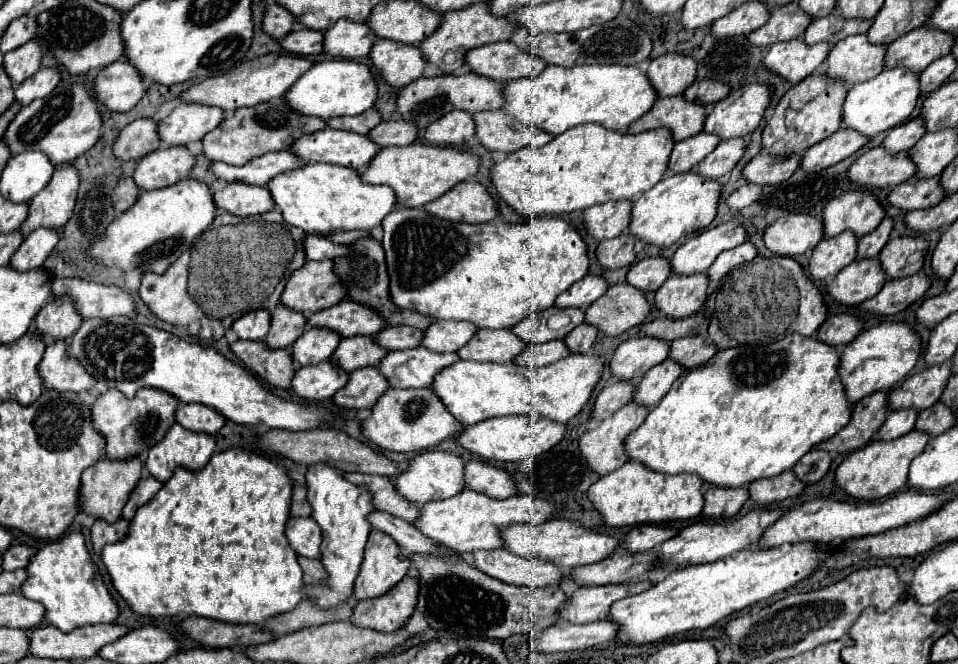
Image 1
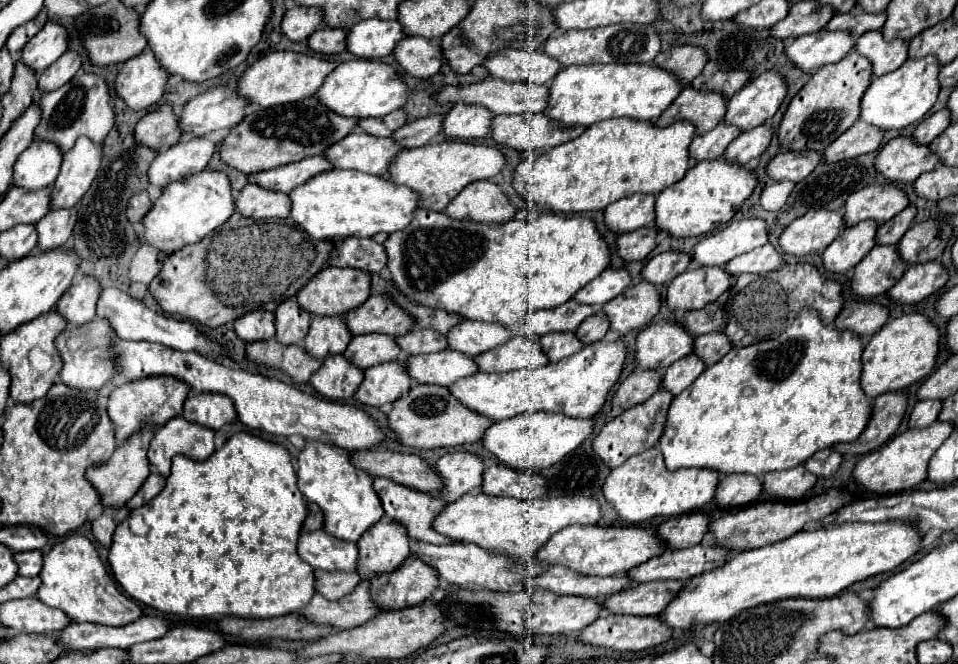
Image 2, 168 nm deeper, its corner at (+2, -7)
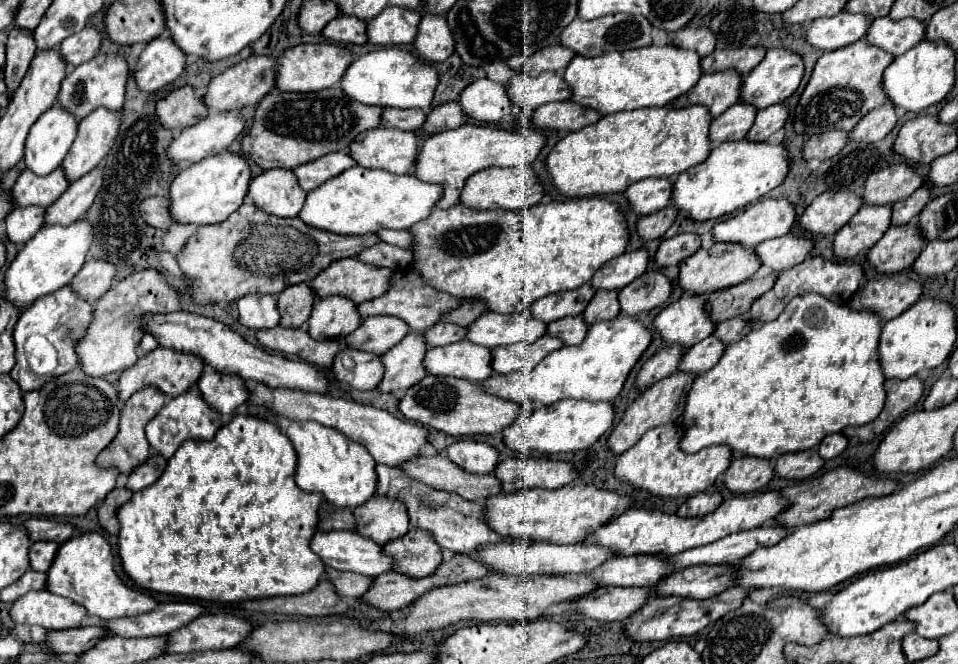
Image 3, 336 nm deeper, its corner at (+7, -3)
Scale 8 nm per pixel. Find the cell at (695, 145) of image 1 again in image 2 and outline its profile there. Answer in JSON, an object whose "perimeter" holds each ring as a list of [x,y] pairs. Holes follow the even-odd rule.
{"perimeter":[[[719,123],[715,129],[697,135],[689,147],[691,151],[691,159],[693,161],[705,161],[705,159],[717,159],[725,155],[725,149],[729,147],[729,143],[739,137],[741,131],[739,127],[731,127],[725,123]]]}

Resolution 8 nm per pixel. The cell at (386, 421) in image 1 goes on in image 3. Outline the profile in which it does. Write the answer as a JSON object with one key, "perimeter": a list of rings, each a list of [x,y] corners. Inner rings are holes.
{"perimeter":[[[426,375],[420,383],[412,385],[398,403],[398,411],[414,423],[432,427],[440,433],[454,437],[472,437],[472,435],[492,435],[510,425],[520,413],[522,407],[492,395],[486,395],[478,383],[454,377],[434,377]]]}

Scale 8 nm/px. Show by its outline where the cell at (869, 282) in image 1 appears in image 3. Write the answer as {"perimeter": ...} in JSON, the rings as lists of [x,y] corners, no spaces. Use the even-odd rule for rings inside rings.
{"perimeter":[[[916,223],[890,227],[884,237],[868,251],[868,263],[876,273],[894,275],[910,269],[920,251],[924,249],[924,239],[916,229]]]}

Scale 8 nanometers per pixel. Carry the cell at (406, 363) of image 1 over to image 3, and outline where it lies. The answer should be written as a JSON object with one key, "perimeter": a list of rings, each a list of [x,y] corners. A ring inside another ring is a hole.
{"perimeter":[[[458,341],[446,347],[432,347],[426,353],[424,369],[432,375],[458,377],[474,383],[484,381],[490,373],[490,349],[470,341]]]}

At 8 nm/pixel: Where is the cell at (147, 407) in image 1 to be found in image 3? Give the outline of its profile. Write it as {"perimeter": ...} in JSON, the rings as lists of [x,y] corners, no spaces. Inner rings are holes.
{"perimeter":[[[158,347],[150,353],[146,353],[144,357],[140,357],[130,369],[126,369],[120,379],[118,379],[118,407],[124,407],[126,399],[130,399],[136,391],[142,391],[146,387],[156,387],[160,389],[166,397],[178,397],[182,393],[186,393],[202,375],[202,359],[196,359],[190,353],[180,353],[174,349],[164,349]]]}

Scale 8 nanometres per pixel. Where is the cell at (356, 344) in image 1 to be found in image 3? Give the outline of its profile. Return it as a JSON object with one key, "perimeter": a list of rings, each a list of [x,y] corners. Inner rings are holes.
{"perimeter":[[[368,317],[362,325],[344,337],[346,345],[358,351],[384,355],[388,349],[398,345],[406,337],[406,323],[394,317]]]}

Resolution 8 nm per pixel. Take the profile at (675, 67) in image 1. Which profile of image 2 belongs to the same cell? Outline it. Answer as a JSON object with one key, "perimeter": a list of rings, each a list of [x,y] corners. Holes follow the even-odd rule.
{"perimeter":[[[673,45],[655,57],[655,65],[673,71],[685,85],[689,85],[705,67],[707,51],[695,45]]]}

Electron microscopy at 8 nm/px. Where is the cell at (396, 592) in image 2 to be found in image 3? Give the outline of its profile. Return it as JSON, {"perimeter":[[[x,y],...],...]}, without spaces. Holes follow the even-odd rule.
{"perimeter":[[[410,529],[404,537],[386,543],[384,553],[392,557],[392,571],[412,579],[432,575],[442,563],[440,547],[422,529]]]}

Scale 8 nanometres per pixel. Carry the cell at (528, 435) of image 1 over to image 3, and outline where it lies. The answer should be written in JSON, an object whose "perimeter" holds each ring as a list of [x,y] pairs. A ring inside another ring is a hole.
{"perimeter":[[[564,399],[552,405],[538,405],[534,407],[532,415],[520,415],[516,417],[504,431],[504,443],[508,449],[512,449],[518,455],[558,455],[578,449],[588,449],[598,437],[610,429],[614,421],[614,409],[612,403],[590,403],[580,399]]]}

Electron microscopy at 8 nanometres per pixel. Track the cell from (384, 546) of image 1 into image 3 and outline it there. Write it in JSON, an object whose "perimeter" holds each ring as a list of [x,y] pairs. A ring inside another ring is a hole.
{"perimeter":[[[372,497],[370,501],[366,501],[366,505],[356,507],[354,509],[354,519],[356,519],[356,533],[372,539],[376,545],[384,547],[388,541],[394,541],[402,535],[408,533],[408,515],[406,515],[406,507],[402,507],[402,503],[394,503],[392,499],[382,499],[382,497]]]}

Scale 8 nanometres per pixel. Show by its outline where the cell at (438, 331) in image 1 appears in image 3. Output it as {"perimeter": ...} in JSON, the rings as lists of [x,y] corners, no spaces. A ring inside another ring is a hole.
{"perimeter":[[[482,313],[478,317],[468,333],[466,341],[482,345],[482,347],[500,347],[500,345],[512,345],[518,341],[534,343],[546,333],[546,325],[542,321],[532,319],[524,313],[514,315],[502,315],[502,313]]]}

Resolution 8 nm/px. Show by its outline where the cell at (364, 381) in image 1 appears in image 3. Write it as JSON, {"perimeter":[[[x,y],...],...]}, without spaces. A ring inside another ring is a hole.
{"perimeter":[[[410,333],[396,347],[386,351],[380,359],[384,365],[384,377],[376,391],[396,393],[398,389],[408,389],[424,379],[426,369],[422,367],[422,359],[426,349],[428,347],[422,343],[422,335]]]}

